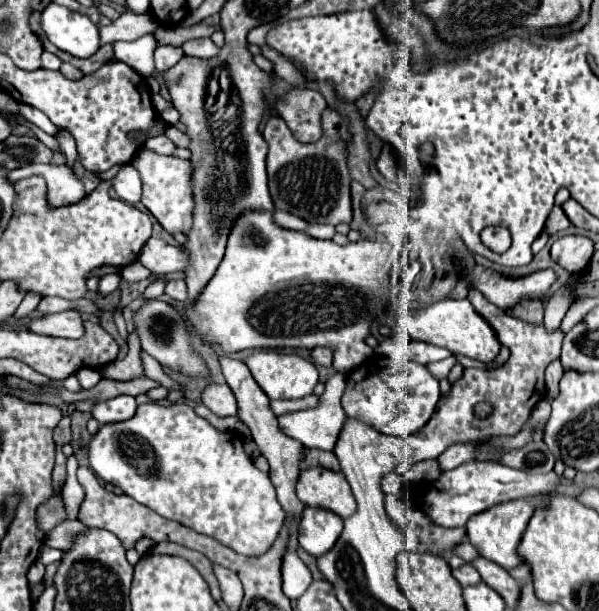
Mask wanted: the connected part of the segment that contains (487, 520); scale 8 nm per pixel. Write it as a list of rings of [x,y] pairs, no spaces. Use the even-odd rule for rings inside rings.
[[[519,498],[519,502],[501,502],[499,506],[483,510],[483,514],[477,514],[471,518],[471,522],[467,522],[467,538],[473,546],[477,546],[483,558],[499,564],[505,570],[511,570],[521,562],[517,556],[517,546],[529,524],[529,518],[533,516],[533,510],[535,508],[531,506],[531,498]]]

